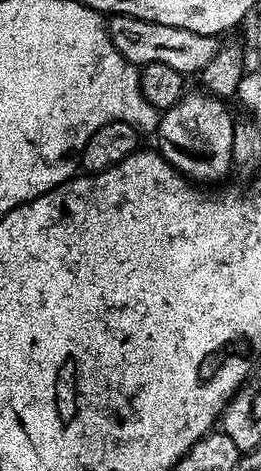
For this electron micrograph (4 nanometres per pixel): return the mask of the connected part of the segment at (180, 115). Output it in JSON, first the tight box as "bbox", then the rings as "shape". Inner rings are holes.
{"bbox":[158,92,236,184],"shape":[[[198,92],[199,94],[184,93],[183,99],[173,108],[162,111],[159,119],[158,133],[163,134],[163,142],[167,147],[162,147],[161,153],[169,165],[182,172],[195,184],[219,184],[227,174],[227,169],[232,169],[231,149],[233,148],[233,132],[236,119],[227,111],[228,103],[221,98],[214,98],[212,94]]]}

